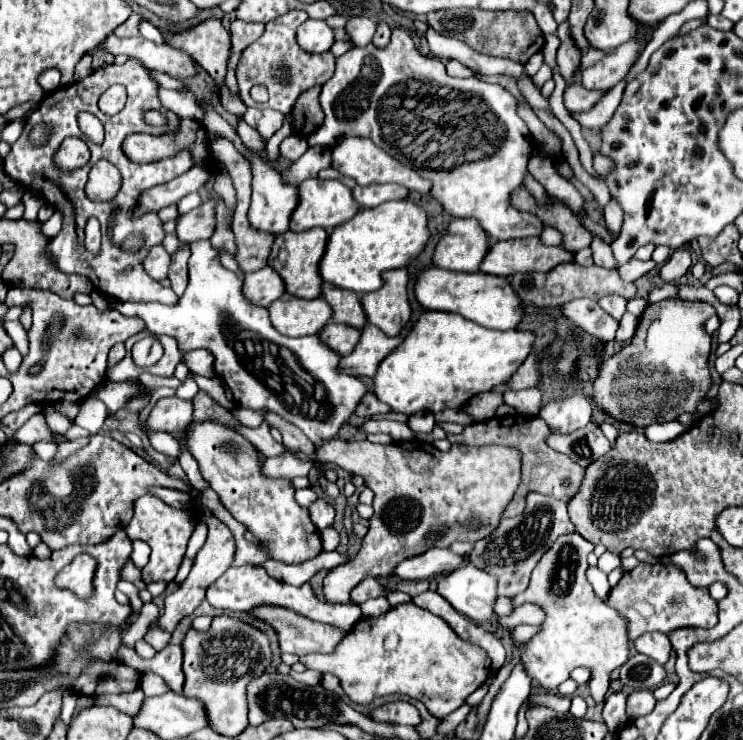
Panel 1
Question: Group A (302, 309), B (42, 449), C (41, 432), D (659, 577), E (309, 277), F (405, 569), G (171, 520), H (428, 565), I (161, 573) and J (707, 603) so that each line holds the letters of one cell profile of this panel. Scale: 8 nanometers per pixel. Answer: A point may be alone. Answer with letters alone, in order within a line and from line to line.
A
B
C
D J
E
F H
G I

